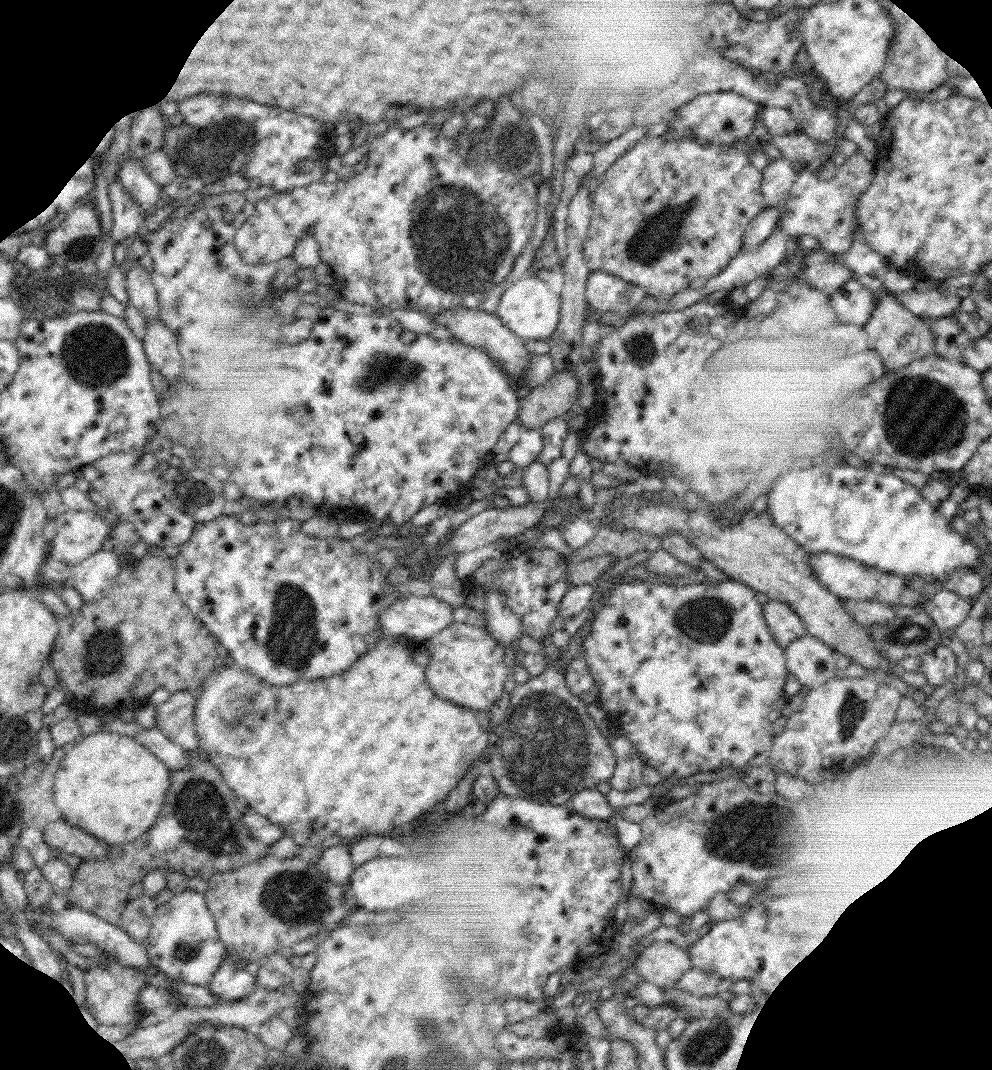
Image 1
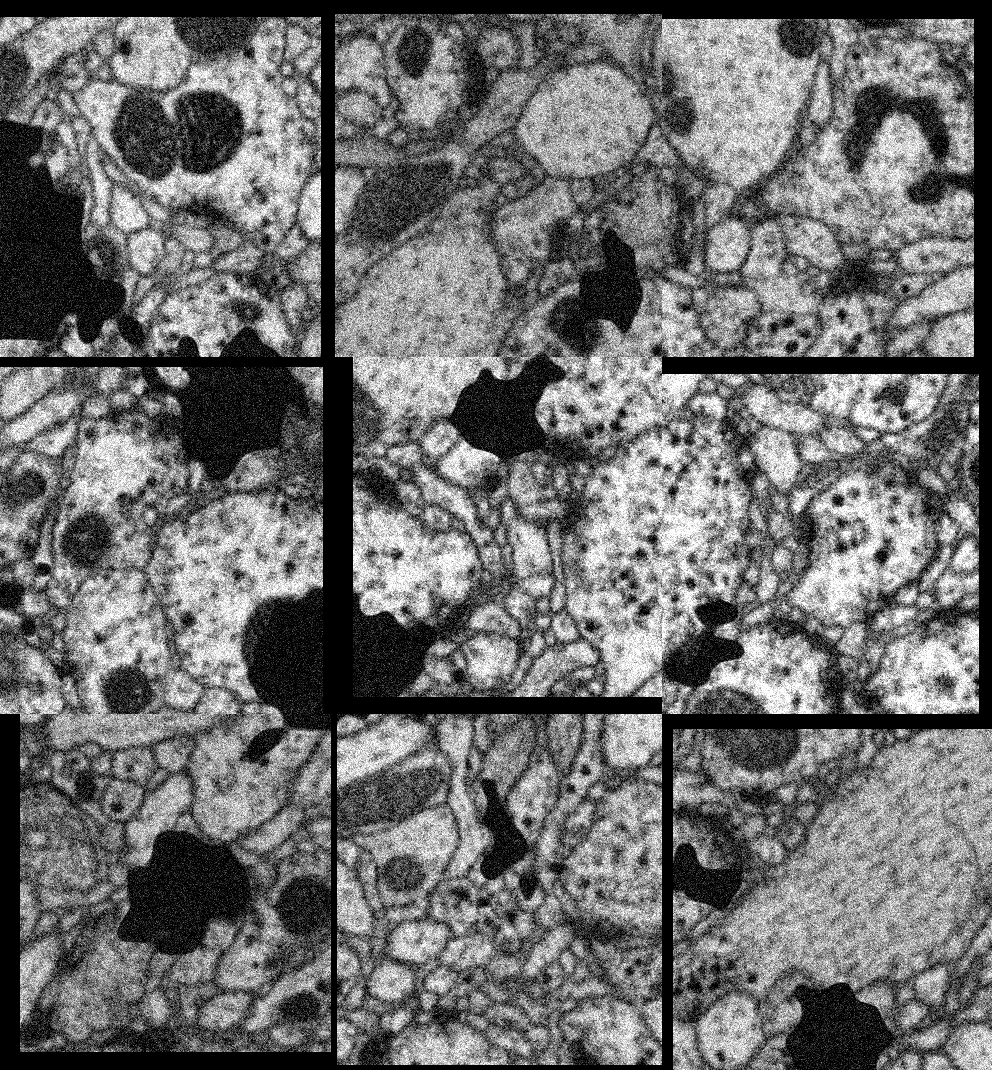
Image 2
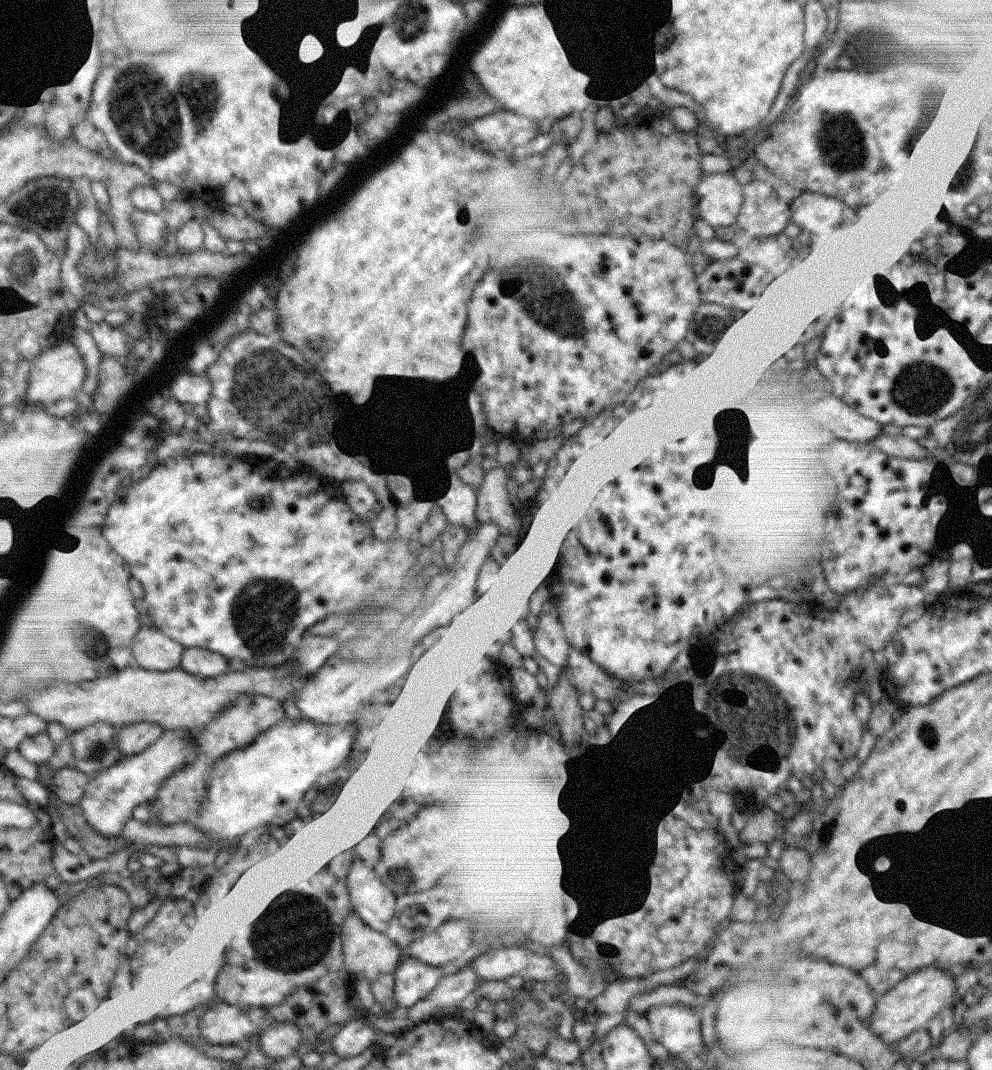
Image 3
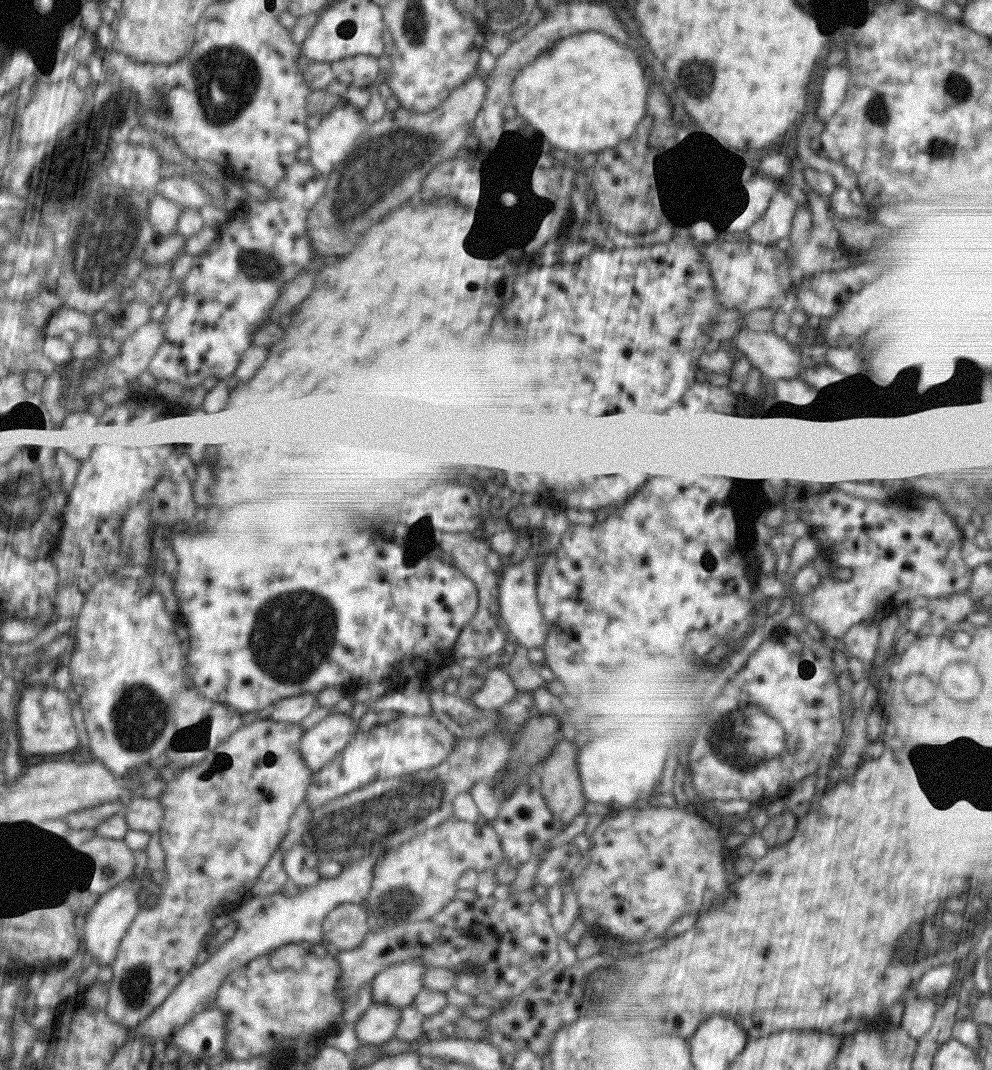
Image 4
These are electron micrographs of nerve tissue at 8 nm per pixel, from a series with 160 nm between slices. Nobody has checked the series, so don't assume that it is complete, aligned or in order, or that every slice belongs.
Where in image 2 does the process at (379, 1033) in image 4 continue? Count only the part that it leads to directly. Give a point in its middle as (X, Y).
(392, 982)

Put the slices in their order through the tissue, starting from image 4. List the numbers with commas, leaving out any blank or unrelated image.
4, 2, 3, 1

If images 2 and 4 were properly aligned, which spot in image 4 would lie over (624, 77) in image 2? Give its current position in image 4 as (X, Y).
(620, 38)

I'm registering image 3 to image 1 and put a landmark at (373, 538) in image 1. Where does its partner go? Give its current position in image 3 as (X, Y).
(557, 426)

